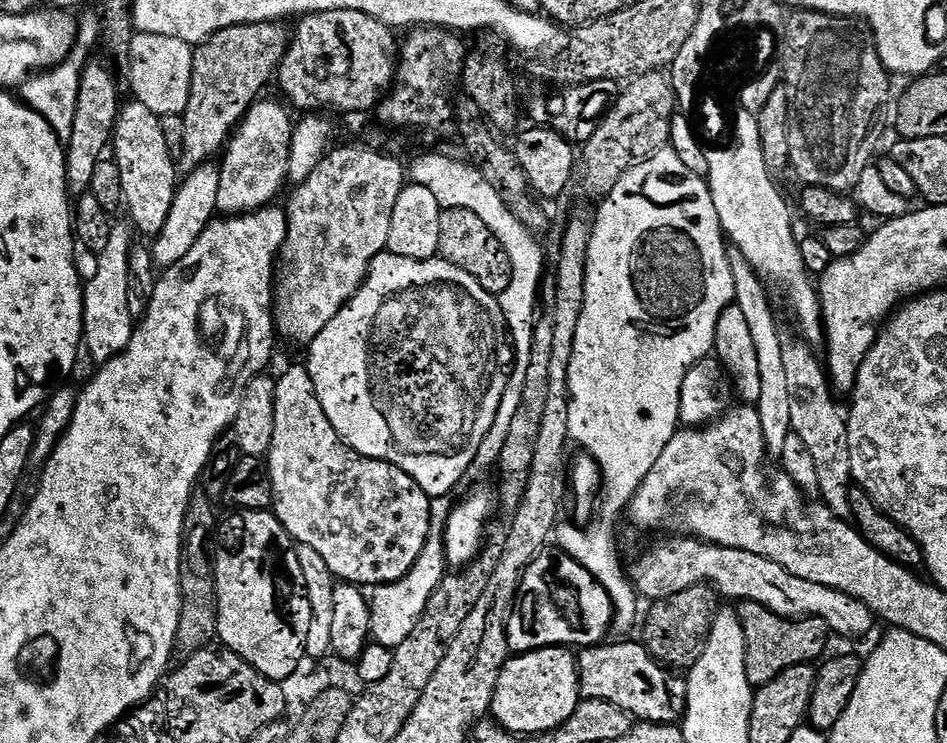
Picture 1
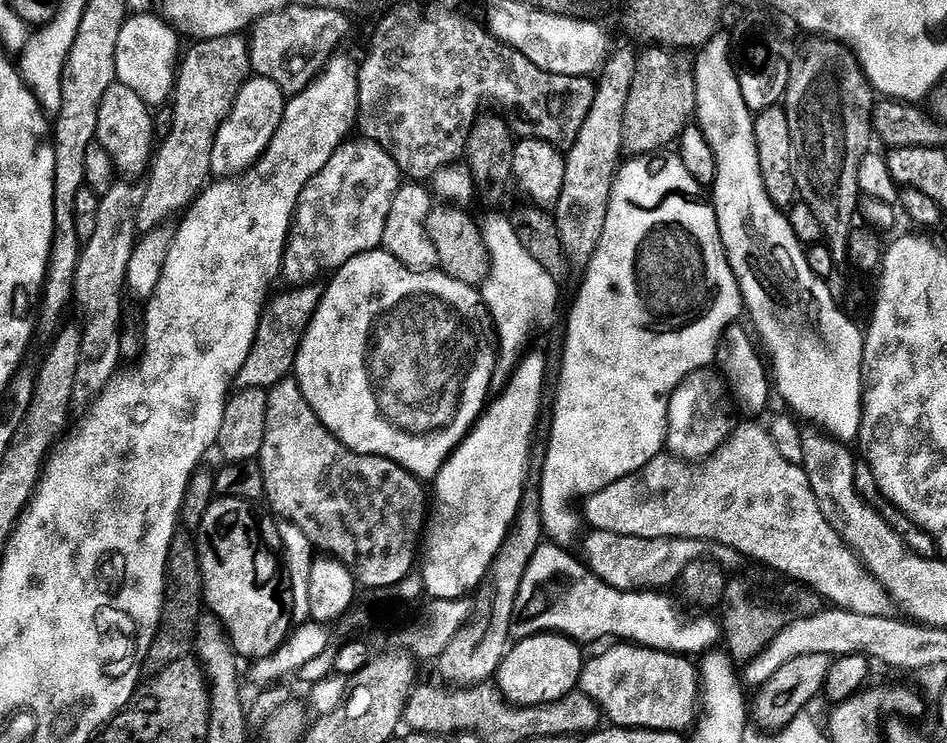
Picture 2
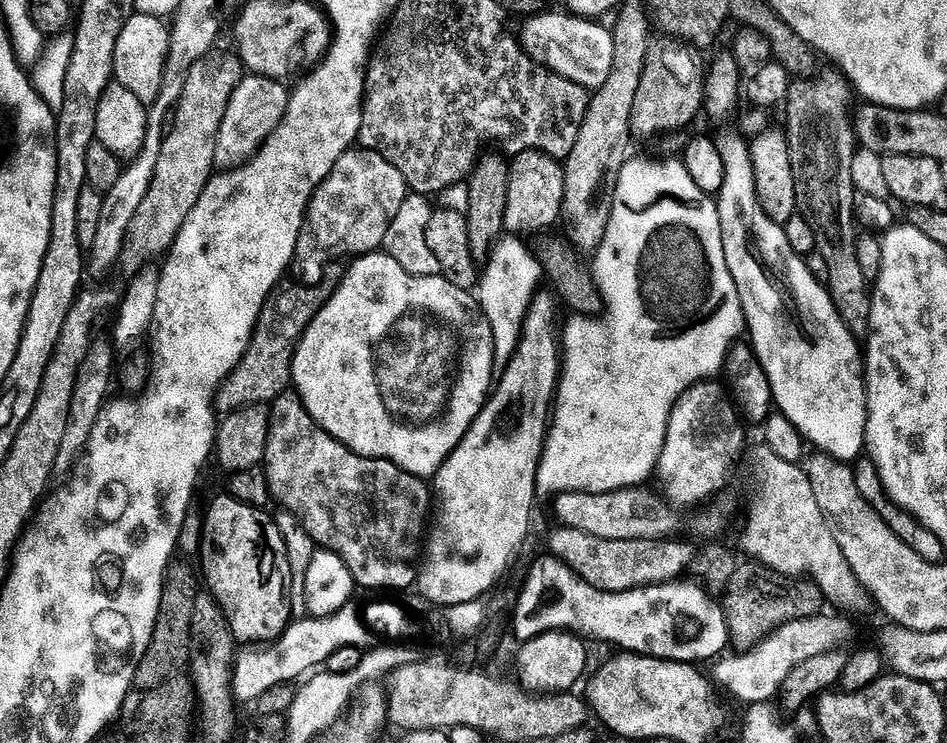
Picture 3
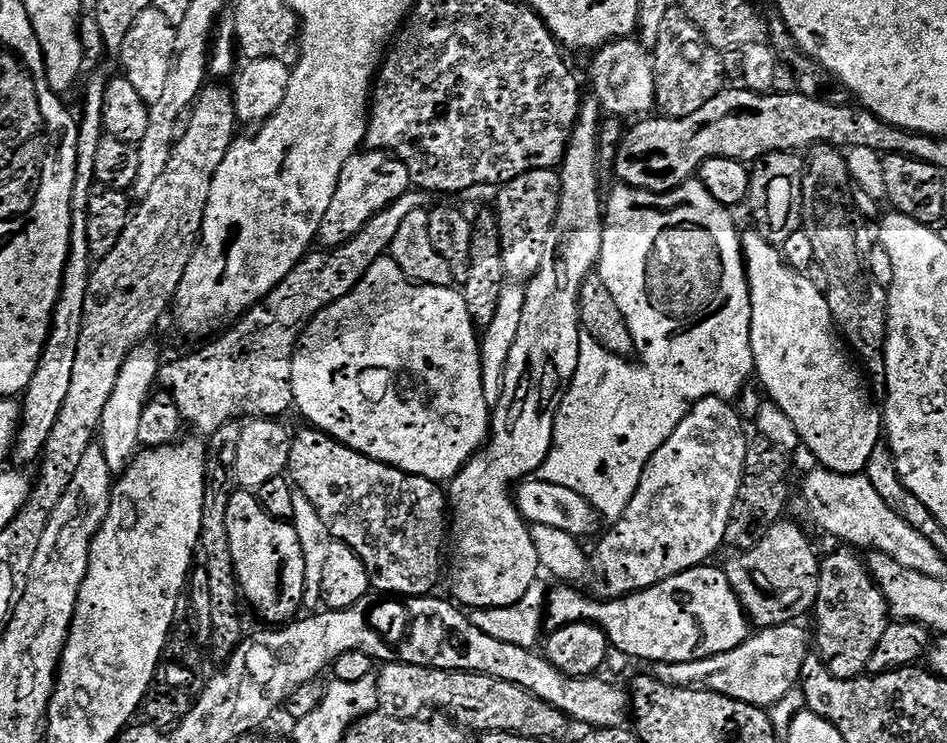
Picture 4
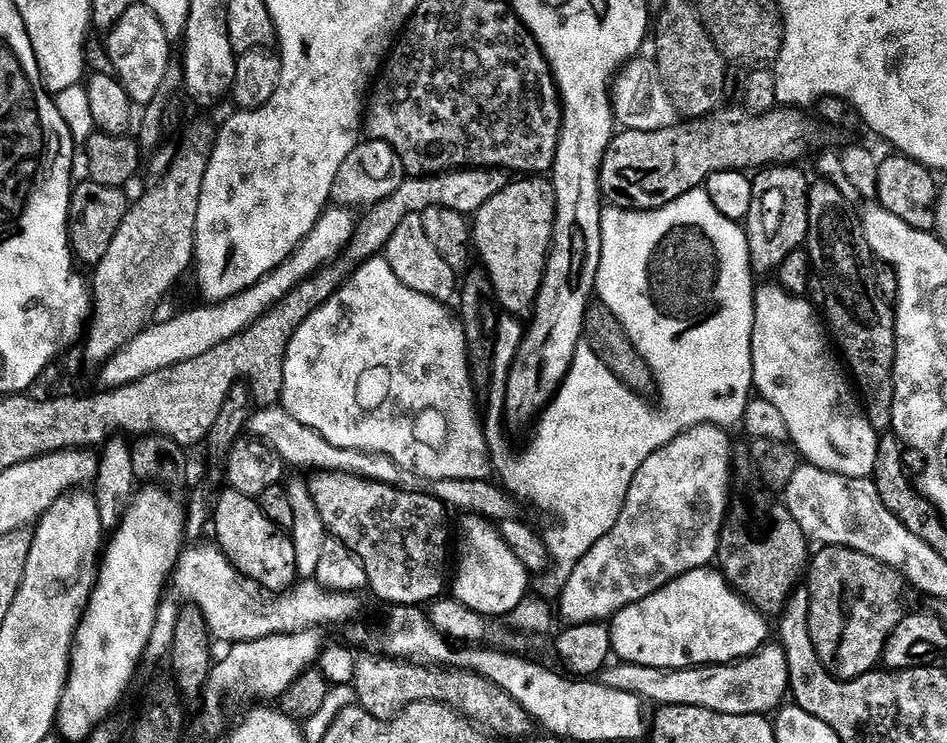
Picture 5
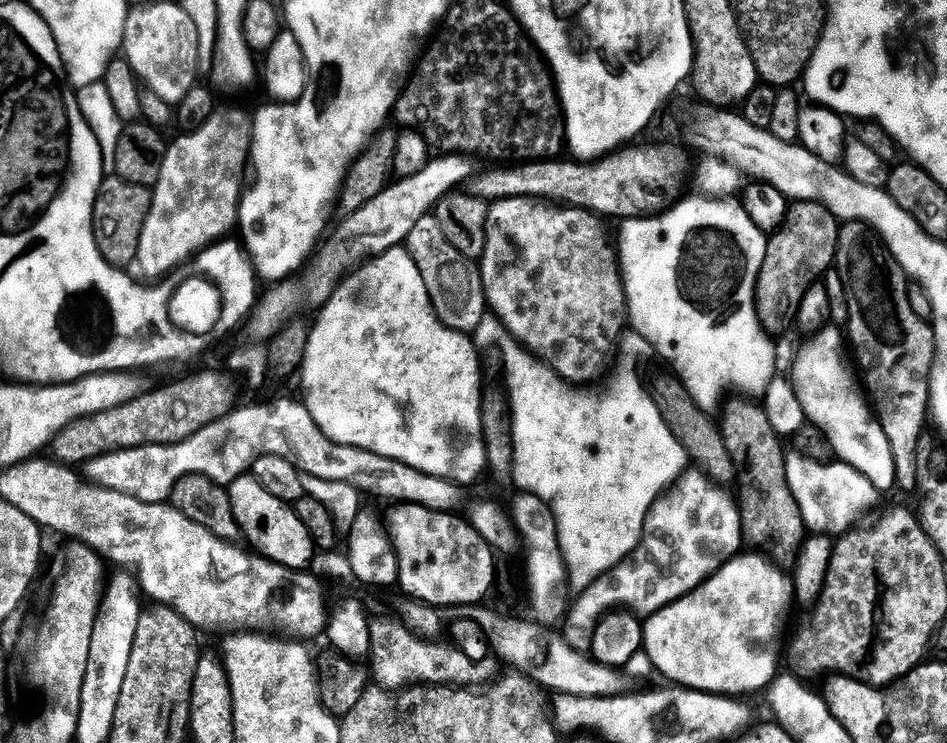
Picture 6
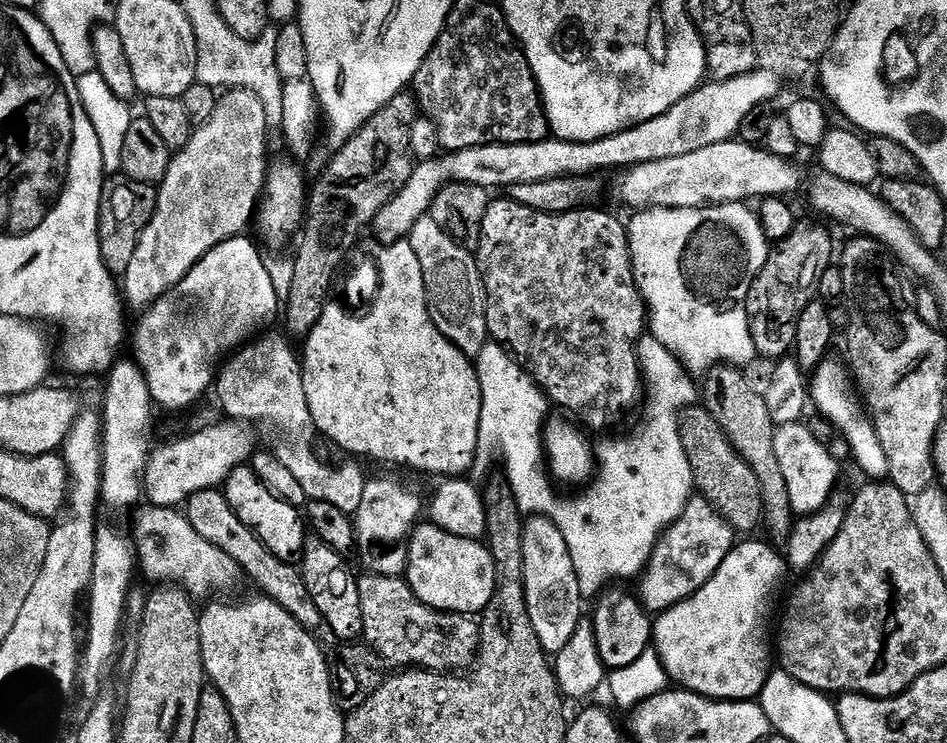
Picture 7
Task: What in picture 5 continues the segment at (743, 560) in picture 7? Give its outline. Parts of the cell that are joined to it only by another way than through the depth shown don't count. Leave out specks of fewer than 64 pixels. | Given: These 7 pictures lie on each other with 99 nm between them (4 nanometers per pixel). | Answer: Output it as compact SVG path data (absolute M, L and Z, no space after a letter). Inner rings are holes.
M699 568L690 570L685 576L680 576L672 580L669 584L658 589L654 594L650 594L645 600L639 600L636 604L626 606L621 612L616 613L610 621L612 631L612 647L618 653L619 659L626 664L637 664L638 666L654 666L655 668L698 668L709 664L726 664L744 659L745 656L751 656L753 652L759 652L764 647L768 636L768 624L764 621L765 613L759 607L753 606L736 588L732 586L727 576L717 574L715 576L712 570Z

